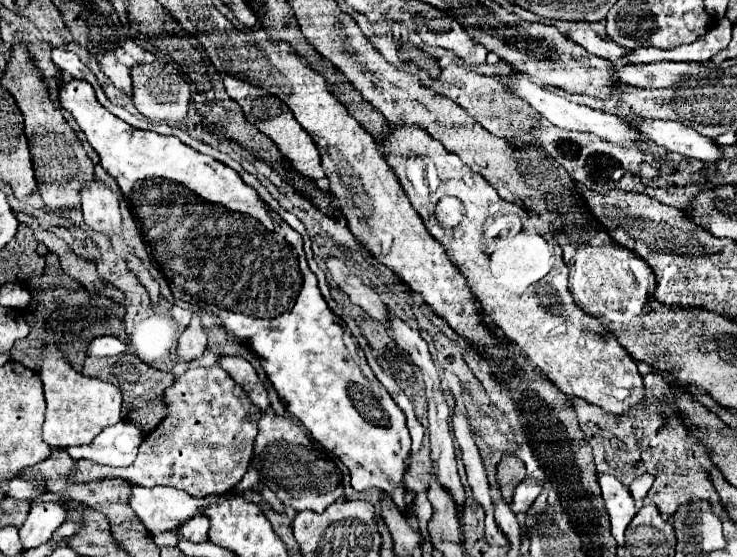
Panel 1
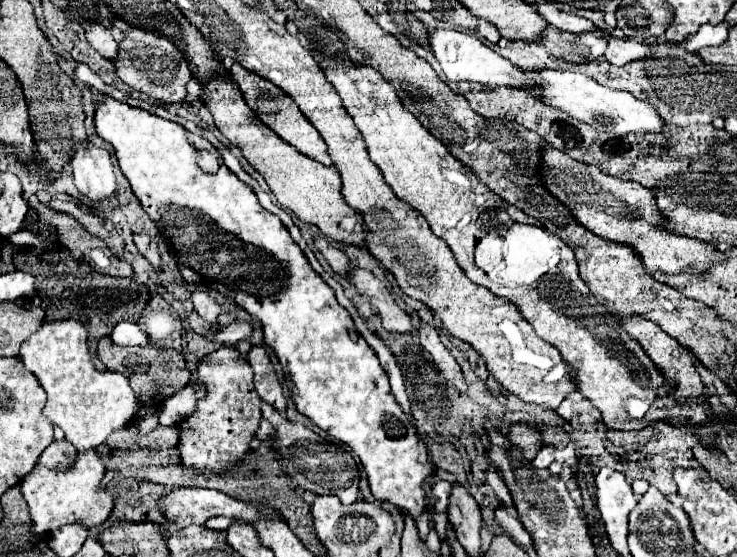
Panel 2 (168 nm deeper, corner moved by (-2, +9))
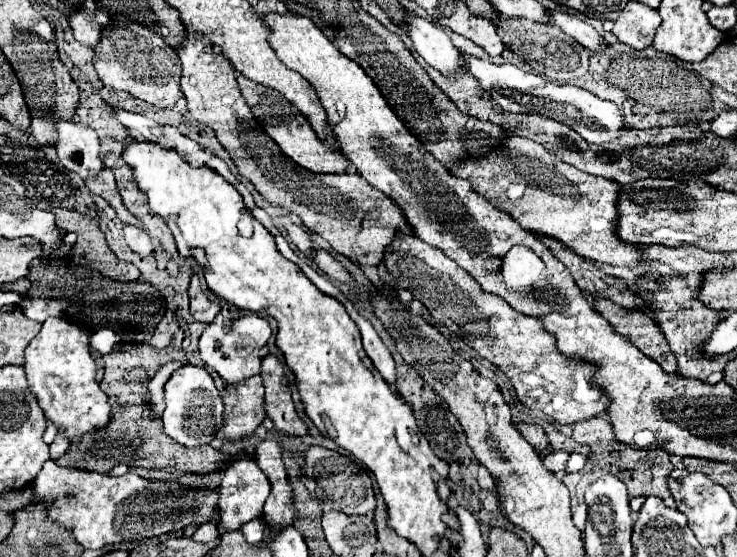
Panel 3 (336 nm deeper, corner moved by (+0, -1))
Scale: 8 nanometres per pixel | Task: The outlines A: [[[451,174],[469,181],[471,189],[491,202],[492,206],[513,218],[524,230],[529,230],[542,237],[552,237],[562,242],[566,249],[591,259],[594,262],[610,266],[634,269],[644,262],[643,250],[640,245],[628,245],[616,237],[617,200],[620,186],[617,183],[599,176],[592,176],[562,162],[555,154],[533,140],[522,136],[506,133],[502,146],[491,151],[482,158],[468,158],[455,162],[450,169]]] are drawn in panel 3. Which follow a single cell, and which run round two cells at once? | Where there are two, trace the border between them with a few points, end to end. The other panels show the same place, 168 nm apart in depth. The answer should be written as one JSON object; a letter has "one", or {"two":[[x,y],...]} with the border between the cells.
{"A":"one"}

